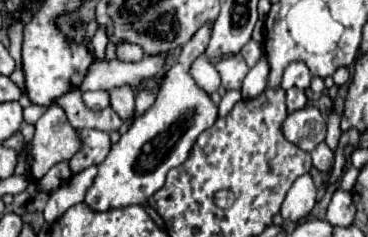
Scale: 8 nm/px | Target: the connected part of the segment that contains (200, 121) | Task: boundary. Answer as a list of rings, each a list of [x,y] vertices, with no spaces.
[[[203,24],[183,46],[179,62],[165,74],[155,104],[143,116],[135,118],[135,122],[119,138],[119,142],[111,146],[107,158],[99,164],[93,186],[87,190],[85,196],[85,202],[93,210],[103,212],[109,208],[145,204],[165,184],[167,172],[185,162],[197,136],[213,126],[213,122],[217,120],[217,106],[189,76],[189,66],[199,54],[205,52],[209,38],[211,26]]]

